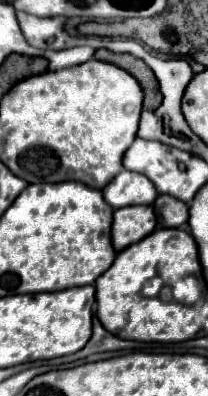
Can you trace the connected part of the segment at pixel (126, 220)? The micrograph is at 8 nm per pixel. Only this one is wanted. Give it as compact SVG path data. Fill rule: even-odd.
M134 205L116 209L112 221L112 245L120 253L128 245L144 239L154 229L156 229L156 215L152 207Z

